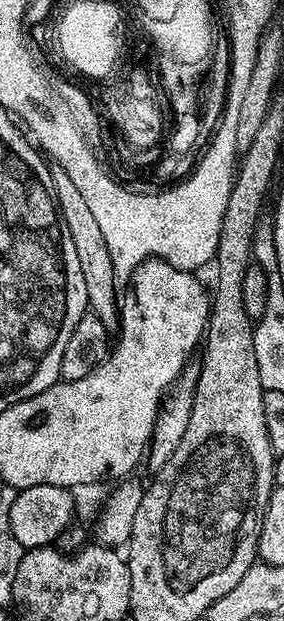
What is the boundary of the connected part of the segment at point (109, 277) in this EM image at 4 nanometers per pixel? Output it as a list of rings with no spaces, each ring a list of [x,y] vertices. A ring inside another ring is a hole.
[[[52,164],[49,165],[48,171],[52,177],[50,185],[56,198],[56,206],[60,209],[60,215],[66,224],[66,232],[70,232],[70,240],[74,240],[74,252],[78,256],[78,265],[82,268],[82,280],[86,280],[88,310],[94,316],[98,316],[102,324],[109,328],[115,327],[120,320],[118,290],[116,294],[118,279],[112,267],[110,252],[106,248],[106,240],[102,240],[102,228],[98,225],[98,219],[91,214],[82,192],[74,185],[74,180],[66,176],[66,170]]]

